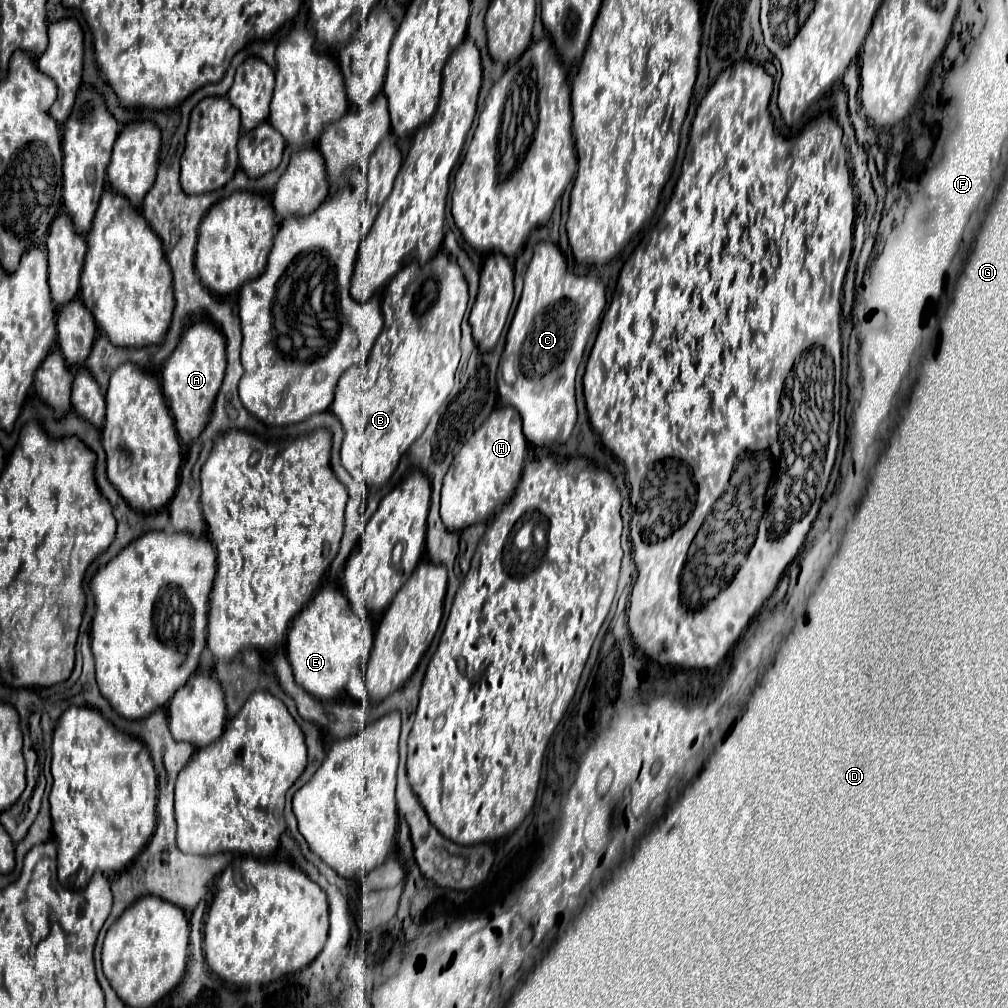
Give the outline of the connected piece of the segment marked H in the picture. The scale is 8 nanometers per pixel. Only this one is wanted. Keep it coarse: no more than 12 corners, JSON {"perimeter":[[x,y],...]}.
{"perimeter":[[512,406],[454,456],[440,518],[462,530],[508,502],[526,458]]}

